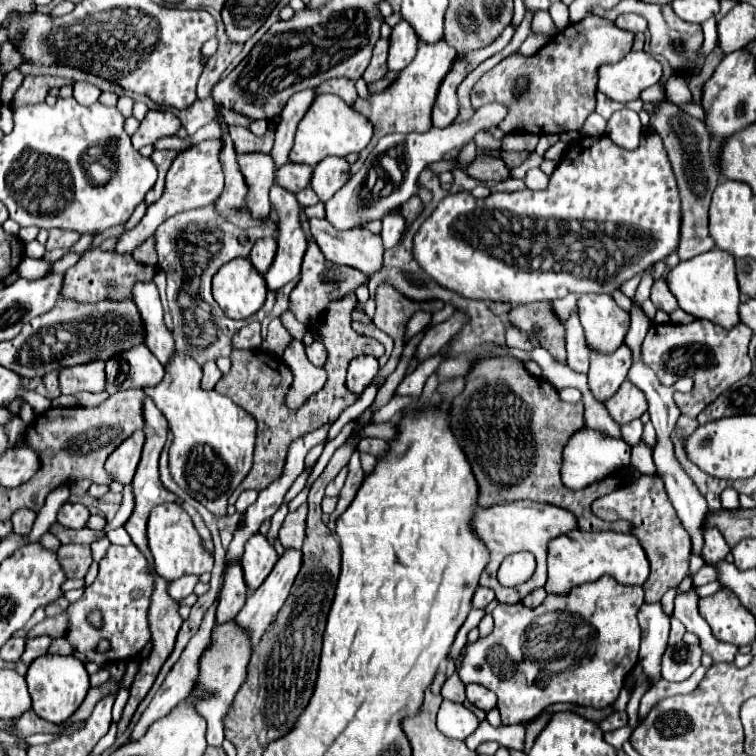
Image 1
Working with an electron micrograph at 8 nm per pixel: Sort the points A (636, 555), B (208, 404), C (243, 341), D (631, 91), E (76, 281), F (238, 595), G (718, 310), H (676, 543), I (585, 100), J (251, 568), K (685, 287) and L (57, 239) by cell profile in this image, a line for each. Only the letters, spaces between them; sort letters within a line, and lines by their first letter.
A
B
C
D
E
F
G K
H
I
J
L

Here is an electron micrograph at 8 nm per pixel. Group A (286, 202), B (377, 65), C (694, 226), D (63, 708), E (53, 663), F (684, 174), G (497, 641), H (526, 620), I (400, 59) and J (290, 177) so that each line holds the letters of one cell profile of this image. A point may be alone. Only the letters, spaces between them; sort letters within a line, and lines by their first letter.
A
B
C F
D E
G H
I
J

